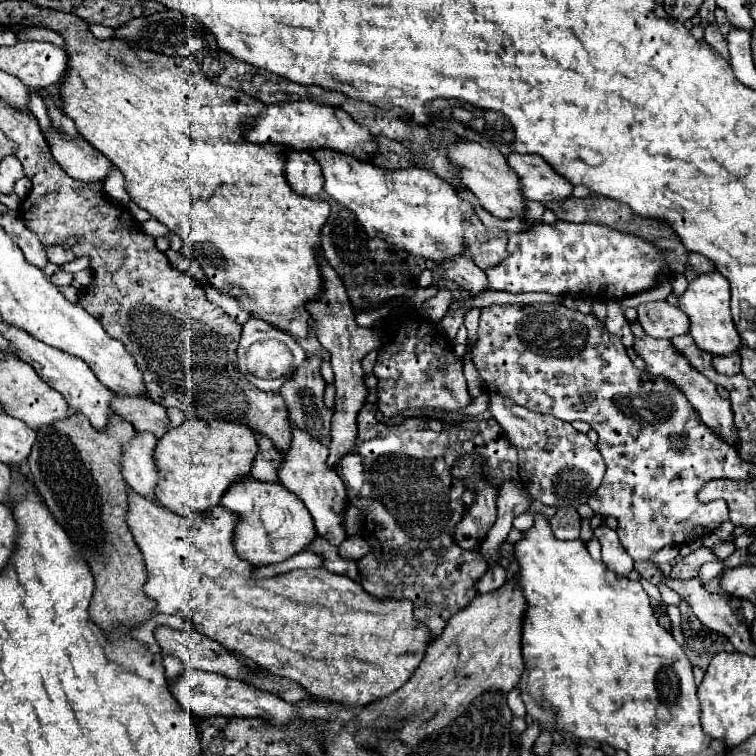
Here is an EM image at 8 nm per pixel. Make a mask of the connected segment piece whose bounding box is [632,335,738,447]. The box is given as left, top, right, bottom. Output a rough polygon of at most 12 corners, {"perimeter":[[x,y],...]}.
{"perimeter":[[634,337],[648,373],[680,389],[702,423],[738,447],[730,401],[668,339]]}

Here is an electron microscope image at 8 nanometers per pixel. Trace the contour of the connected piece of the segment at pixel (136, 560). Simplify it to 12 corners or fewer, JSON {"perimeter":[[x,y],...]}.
{"perimeter":[[134,427],[36,431],[30,479],[80,545],[106,633],[154,617],[118,463]]}

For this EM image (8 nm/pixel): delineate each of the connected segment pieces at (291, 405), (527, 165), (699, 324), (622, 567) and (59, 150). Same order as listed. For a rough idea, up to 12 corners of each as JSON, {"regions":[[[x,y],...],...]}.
{"regions":[[[320,355],[280,389],[290,423],[314,439],[330,433]],[[510,153],[508,165],[532,201],[564,201],[572,185],[538,155]],[[718,271],[690,281],[676,307],[702,351],[736,353],[730,285]],[[598,525],[602,561],[616,575],[626,577],[634,561],[622,549],[616,531]],[[50,127],[52,157],[72,179],[108,177],[112,163],[86,139]]]}

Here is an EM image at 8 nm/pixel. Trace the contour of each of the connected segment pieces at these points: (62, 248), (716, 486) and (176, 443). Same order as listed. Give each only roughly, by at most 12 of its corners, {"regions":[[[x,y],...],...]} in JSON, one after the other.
{"regions":[[[72,243],[48,245],[48,261],[56,265],[74,261]],[[708,483],[700,501],[726,499],[726,483]],[[186,419],[158,439],[160,505],[198,515],[250,475],[246,425]]]}

